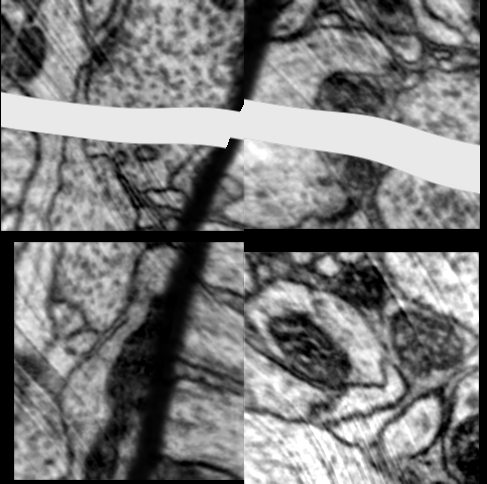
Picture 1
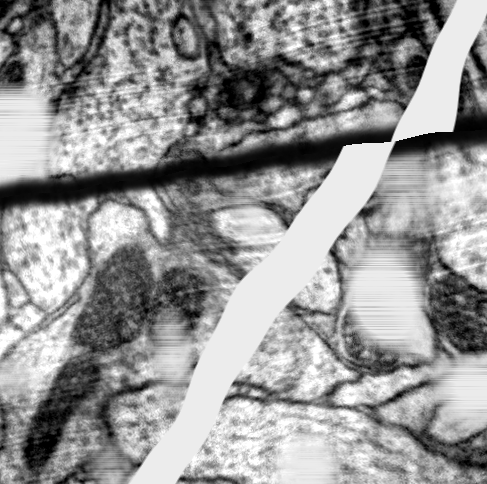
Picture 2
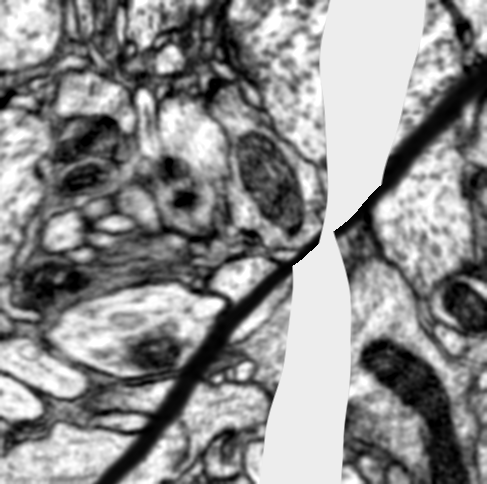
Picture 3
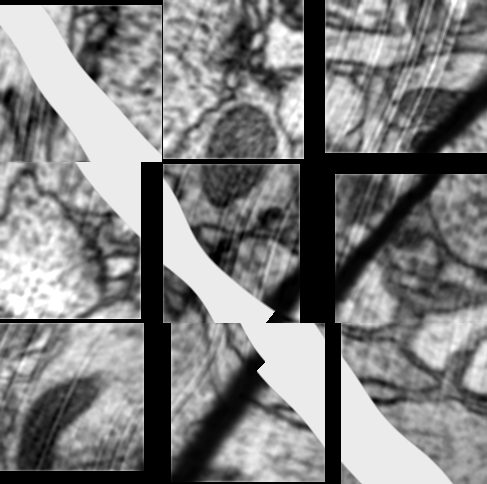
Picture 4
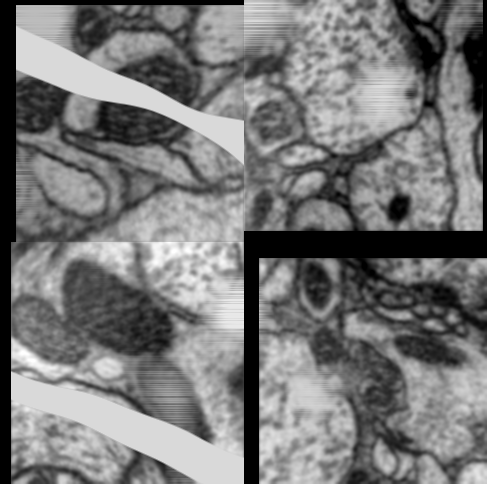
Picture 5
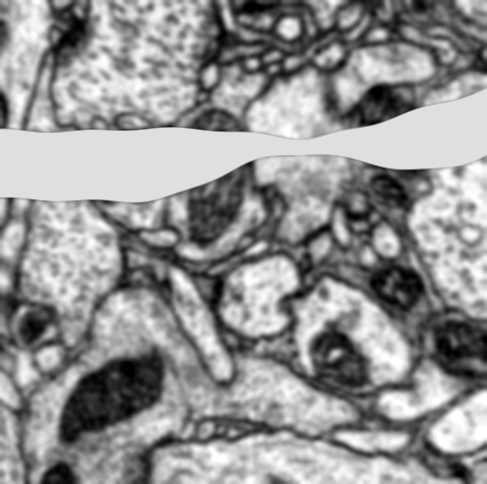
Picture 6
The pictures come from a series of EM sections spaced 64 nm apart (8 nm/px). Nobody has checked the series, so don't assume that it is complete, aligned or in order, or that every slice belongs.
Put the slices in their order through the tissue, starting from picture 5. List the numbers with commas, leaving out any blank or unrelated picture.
5, 2, 1, 6, 3, 4

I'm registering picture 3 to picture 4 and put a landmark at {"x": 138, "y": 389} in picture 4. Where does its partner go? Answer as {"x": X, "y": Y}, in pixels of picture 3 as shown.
{"x": 357, "y": 367}

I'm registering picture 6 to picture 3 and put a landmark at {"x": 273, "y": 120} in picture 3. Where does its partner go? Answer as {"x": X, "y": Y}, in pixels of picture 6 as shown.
{"x": 192, "y": 96}

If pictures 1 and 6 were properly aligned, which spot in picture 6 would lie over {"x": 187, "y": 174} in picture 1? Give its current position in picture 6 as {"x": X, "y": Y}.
{"x": 185, "y": 205}

